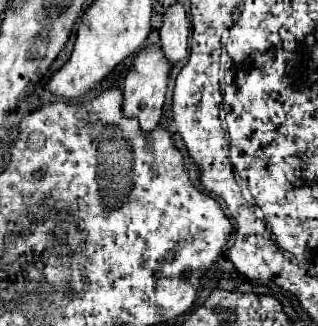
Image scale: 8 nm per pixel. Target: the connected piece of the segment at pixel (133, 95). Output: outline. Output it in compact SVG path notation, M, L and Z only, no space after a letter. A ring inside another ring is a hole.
M159 44L147 46L137 54L137 60L133 68L129 70L123 86L123 116L137 118L143 132L151 132L157 128L163 102L165 102L165 90L167 90L167 76L169 76L169 62L163 58L163 52L159 50Z

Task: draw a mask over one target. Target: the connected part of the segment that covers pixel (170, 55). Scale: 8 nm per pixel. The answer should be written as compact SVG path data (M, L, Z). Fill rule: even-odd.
M173 4L163 18L163 26L159 30L159 44L165 52L165 58L171 64L179 64L187 58L187 36L189 22L181 4Z

